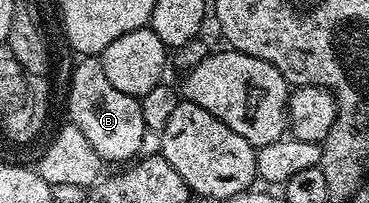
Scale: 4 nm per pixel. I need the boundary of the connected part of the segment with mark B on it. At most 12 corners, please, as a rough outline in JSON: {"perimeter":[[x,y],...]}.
{"perimeter":[[99,56],[72,69],[67,120],[101,162],[131,162],[146,136],[139,100]]}

